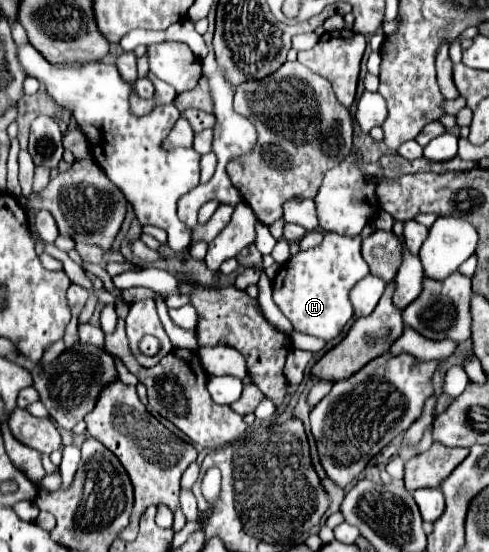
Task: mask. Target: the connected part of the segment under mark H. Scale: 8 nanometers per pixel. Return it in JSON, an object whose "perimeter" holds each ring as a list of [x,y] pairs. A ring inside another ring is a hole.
{"perimeter":[[[325,232],[317,248],[291,256],[273,278],[273,300],[291,320],[293,328],[323,340],[333,340],[353,318],[349,300],[351,288],[369,274],[369,266],[361,256],[361,236],[341,236]]]}

